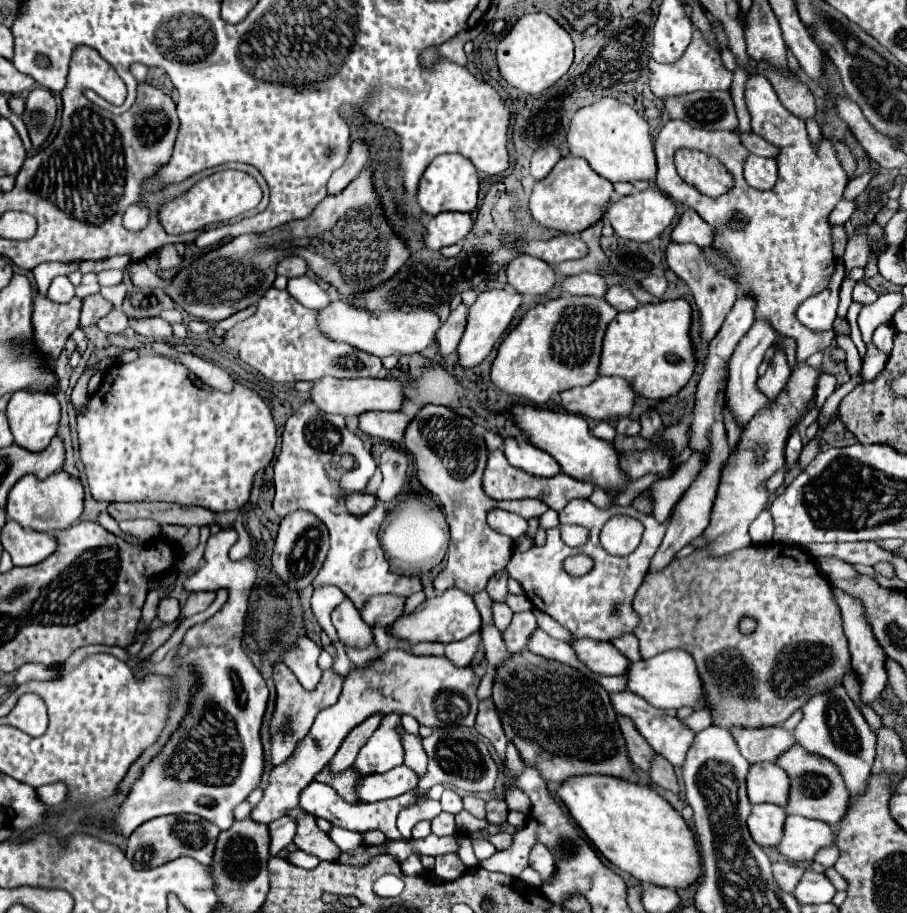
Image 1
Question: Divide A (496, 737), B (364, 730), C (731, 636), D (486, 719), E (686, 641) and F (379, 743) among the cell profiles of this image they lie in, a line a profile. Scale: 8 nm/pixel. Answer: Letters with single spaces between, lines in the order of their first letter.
A D
B
C E
F

